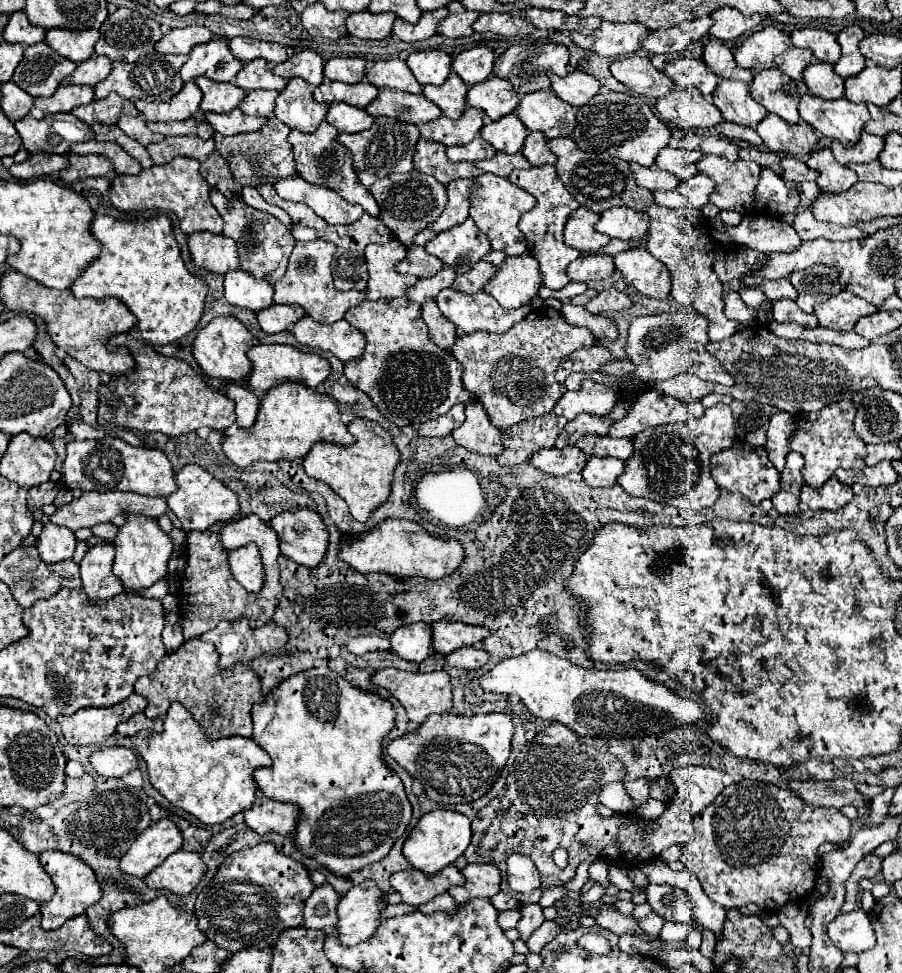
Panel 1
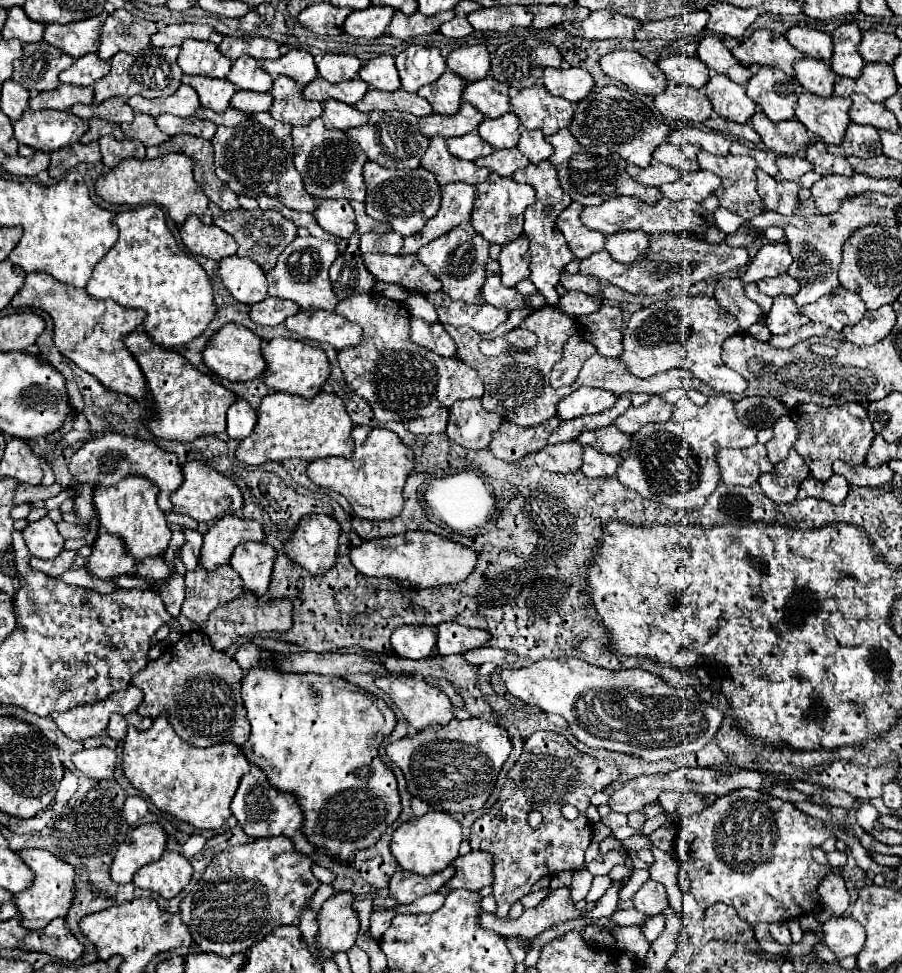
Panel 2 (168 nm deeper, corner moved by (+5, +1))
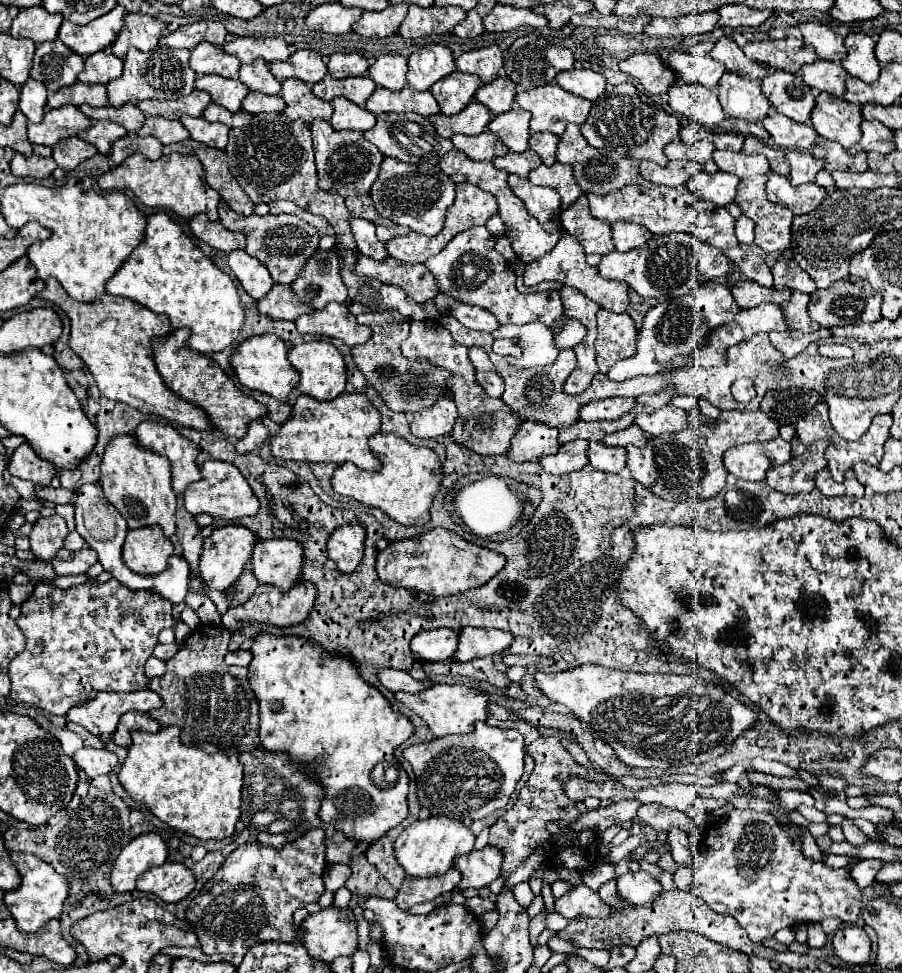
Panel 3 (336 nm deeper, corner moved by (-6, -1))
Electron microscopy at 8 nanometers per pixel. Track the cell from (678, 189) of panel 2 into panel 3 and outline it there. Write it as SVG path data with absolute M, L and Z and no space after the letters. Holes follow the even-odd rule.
M700 171L694 177L690 177L688 187L694 191L696 197L712 201L716 205L728 205L736 197L736 187L738 187L738 177L732 173L718 171L714 175Z

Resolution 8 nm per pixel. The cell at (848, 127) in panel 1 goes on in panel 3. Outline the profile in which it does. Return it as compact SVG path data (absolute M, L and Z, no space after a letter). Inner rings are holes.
M820 93L816 97L816 105L812 111L812 127L820 133L820 137L836 141L844 149L850 149L858 143L858 137L862 135L860 123L860 105L828 97L826 93Z

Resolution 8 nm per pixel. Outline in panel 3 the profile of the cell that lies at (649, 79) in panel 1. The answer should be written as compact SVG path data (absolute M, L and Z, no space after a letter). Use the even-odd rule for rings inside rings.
M634 53L620 61L620 69L626 75L638 79L642 87L652 95L666 93L676 79L674 71L654 53Z

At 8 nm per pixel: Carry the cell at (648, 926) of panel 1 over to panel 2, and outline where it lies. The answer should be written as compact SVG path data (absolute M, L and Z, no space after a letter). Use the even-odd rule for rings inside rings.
M617 909L611 917L617 919L617 925L639 925L641 927L647 921L647 917L635 909L627 909L627 911Z

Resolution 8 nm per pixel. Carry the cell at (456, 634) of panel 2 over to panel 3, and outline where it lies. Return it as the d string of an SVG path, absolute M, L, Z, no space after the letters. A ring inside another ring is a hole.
M464 627L460 633L460 643L456 651L458 661L472 661L476 657L488 657L504 653L514 641L514 635L498 629L476 629Z

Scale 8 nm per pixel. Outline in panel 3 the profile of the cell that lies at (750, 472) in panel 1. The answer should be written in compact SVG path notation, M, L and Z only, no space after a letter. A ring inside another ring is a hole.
M776 437L774 441L766 441L766 443L754 441L726 451L724 467L736 479L764 481L766 471L770 467L784 465L786 461L790 461L790 457L792 457L790 443L786 443L782 437Z

